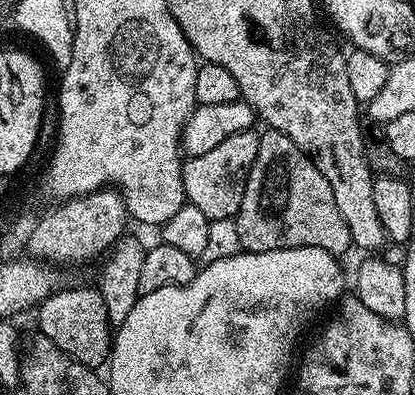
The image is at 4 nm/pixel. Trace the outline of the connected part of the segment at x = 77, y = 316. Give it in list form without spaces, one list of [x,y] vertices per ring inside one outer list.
[[[98,286],[71,287],[50,295],[37,308],[39,314],[38,334],[44,335],[59,351],[64,351],[73,361],[92,369],[99,369],[108,362],[113,342],[113,324],[106,315],[105,302]]]

